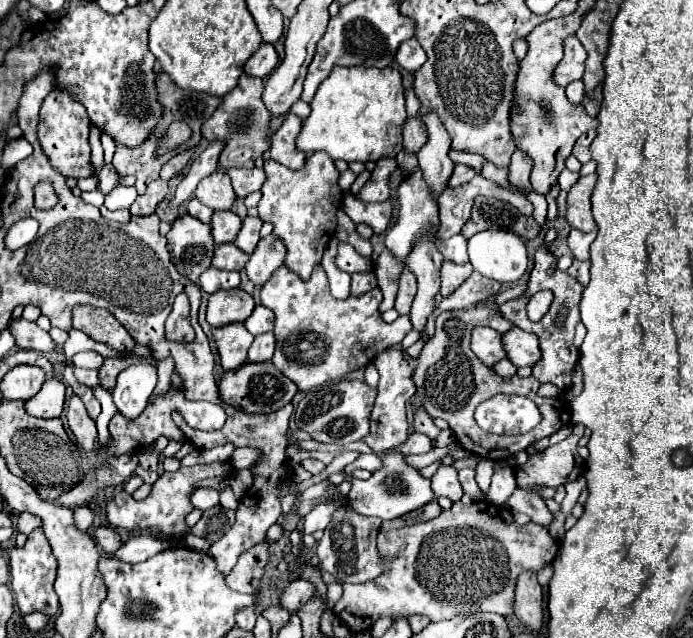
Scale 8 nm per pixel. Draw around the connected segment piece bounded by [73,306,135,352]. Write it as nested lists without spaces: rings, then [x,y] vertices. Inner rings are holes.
[[[75,306],[73,310],[73,326],[81,332],[85,332],[89,338],[97,342],[105,342],[111,348],[125,352],[133,350],[135,340],[123,330],[123,326],[117,322],[117,318],[103,308],[93,306]]]

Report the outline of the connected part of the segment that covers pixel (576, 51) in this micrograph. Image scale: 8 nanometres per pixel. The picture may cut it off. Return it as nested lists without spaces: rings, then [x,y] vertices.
[[[575,36],[567,38],[567,42],[563,42],[563,44],[565,44],[565,56],[553,72],[553,82],[557,82],[557,86],[565,88],[569,82],[581,80],[583,70],[585,70],[587,52],[583,50],[583,44]]]

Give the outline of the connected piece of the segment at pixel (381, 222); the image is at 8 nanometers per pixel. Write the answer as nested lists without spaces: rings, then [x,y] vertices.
[[[354,194],[346,195],[342,202],[343,210],[353,218],[355,222],[363,222],[373,228],[375,234],[381,234],[389,228],[393,212],[395,212],[395,200],[387,200],[381,204],[365,204],[355,200]]]

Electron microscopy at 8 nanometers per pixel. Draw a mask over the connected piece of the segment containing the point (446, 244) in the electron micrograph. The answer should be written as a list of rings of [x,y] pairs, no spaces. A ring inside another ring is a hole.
[[[463,234],[451,236],[447,240],[437,240],[437,248],[445,260],[455,264],[465,264],[467,260],[467,238]]]

